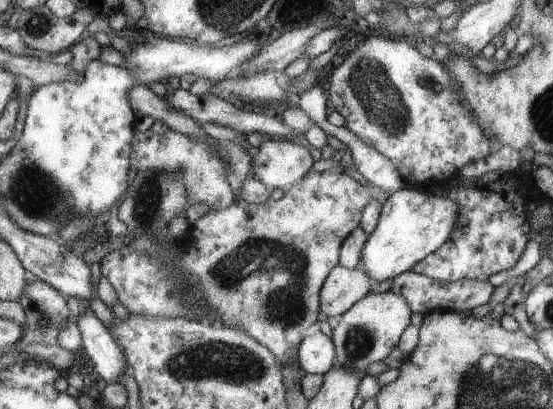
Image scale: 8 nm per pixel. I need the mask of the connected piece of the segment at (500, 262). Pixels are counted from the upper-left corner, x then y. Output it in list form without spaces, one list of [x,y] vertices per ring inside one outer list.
[[[479,179],[471,182],[459,182],[449,190],[445,186],[434,190],[435,194],[453,198],[461,206],[461,216],[457,220],[457,230],[453,238],[441,246],[437,252],[421,260],[413,271],[444,282],[474,279],[489,281],[491,275],[501,271],[510,271],[523,256],[525,246],[529,244],[531,224],[527,216],[527,194],[517,190],[519,184],[508,185],[504,180],[499,183],[483,184]]]

